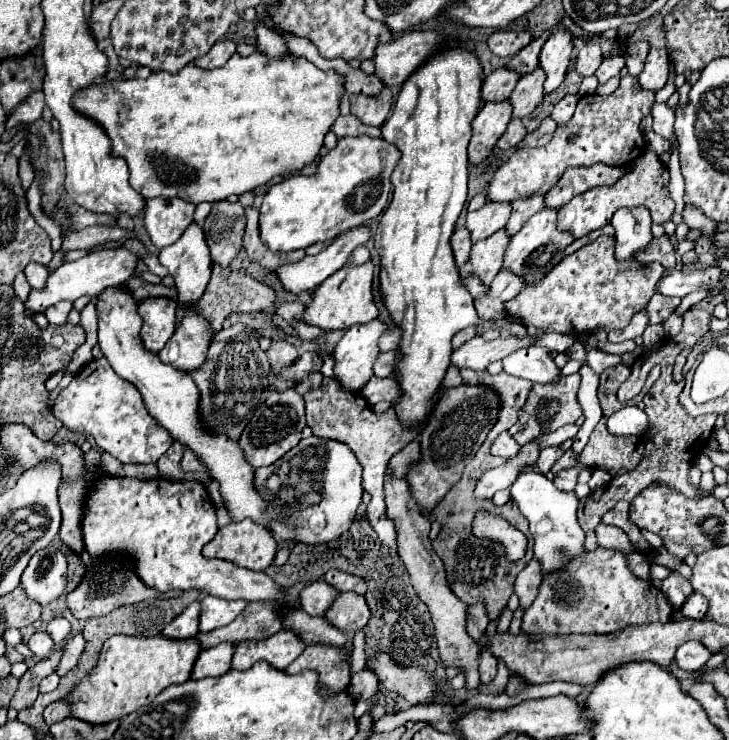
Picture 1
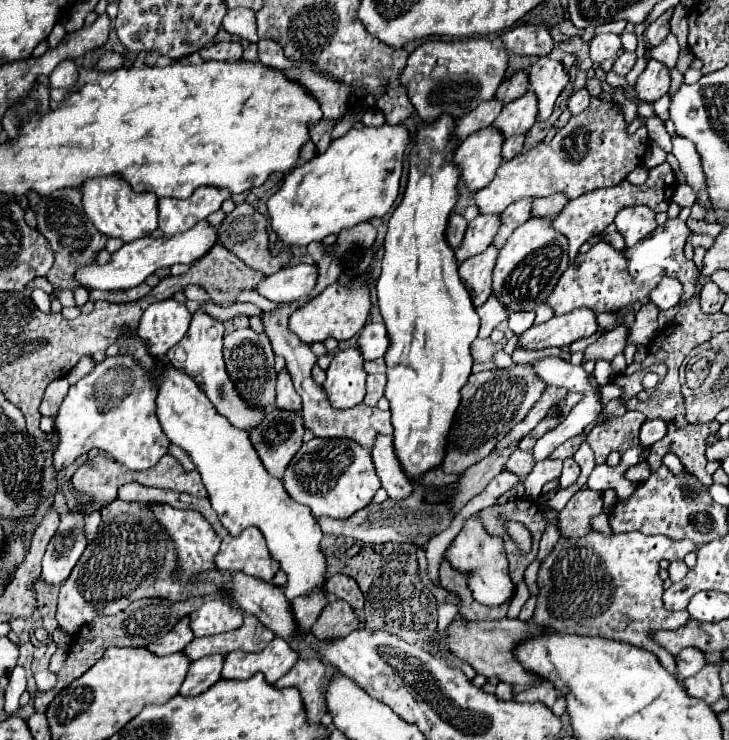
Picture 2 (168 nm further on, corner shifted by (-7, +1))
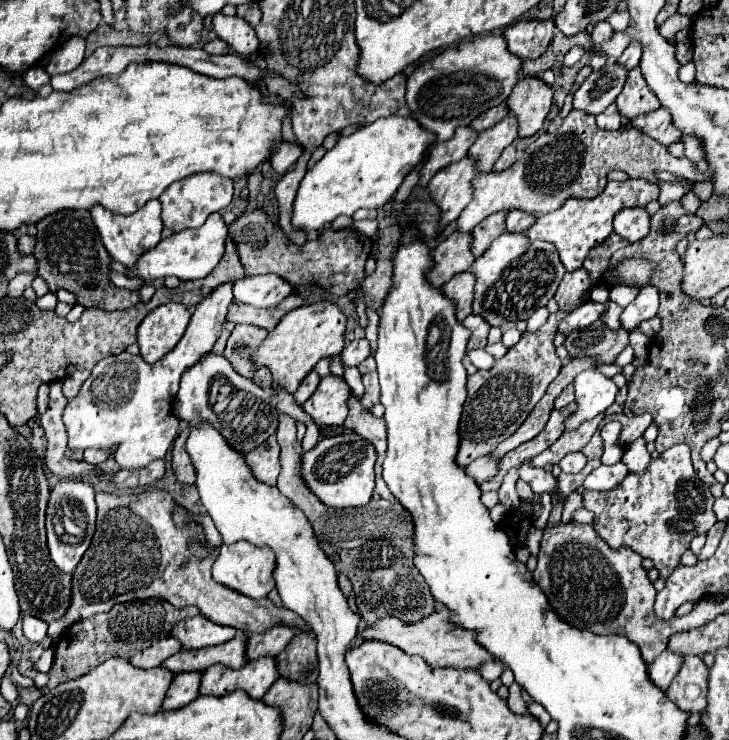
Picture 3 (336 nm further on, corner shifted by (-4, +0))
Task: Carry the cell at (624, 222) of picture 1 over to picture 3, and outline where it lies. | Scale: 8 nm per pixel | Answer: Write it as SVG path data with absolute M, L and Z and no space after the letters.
M623 208L617 212L613 226L615 234L627 242L637 242L649 234L649 214L643 208Z

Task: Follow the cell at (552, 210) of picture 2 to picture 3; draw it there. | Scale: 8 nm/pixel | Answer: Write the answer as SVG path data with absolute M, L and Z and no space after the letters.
M521 210L507 212L505 232L527 232L533 222L535 222L535 216L531 216L527 212L521 212Z

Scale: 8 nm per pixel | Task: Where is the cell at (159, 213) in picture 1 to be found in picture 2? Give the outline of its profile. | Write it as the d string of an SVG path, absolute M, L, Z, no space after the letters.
M200 187L188 199L158 199L158 229L164 237L184 233L192 229L198 221L204 221L210 213L218 211L220 205L230 197L226 189Z

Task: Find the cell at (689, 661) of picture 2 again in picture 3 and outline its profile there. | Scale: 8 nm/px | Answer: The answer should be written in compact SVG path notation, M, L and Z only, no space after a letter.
M665 650L653 664L647 666L647 674L649 674L649 680L657 688L667 690L669 684L671 684L671 680L677 676L679 668L681 668L681 656Z

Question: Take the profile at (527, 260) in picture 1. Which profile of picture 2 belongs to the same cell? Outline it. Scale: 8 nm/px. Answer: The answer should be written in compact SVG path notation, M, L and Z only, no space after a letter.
M528 219L518 227L508 243L500 249L494 267L494 293L508 307L508 311L534 311L552 293L560 275L568 267L568 239L552 227L552 219Z

